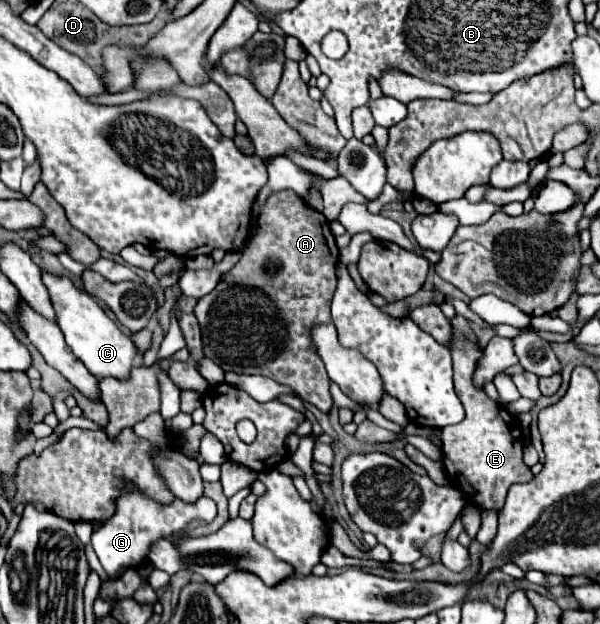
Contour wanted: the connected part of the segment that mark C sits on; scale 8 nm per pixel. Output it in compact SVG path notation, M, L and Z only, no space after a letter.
M42 270L42 282L50 294L50 302L56 310L56 324L60 326L66 344L76 354L76 358L96 376L96 378L128 378L132 360L138 356L132 340L106 316L100 304L86 292L78 290L72 280L64 274L52 274Z

